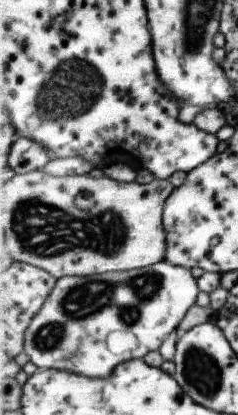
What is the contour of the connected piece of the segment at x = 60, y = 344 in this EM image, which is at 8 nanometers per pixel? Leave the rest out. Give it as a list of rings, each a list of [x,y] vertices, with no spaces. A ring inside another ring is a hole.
[[[166,260],[129,272],[62,278],[26,334],[24,366],[36,370],[74,371],[94,378],[110,377],[121,363],[145,358],[149,353],[159,351],[198,304],[201,292],[200,279],[194,277],[190,268]]]

